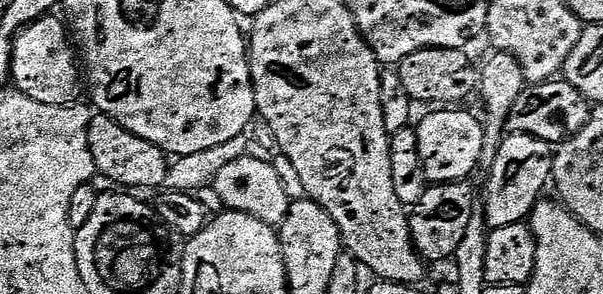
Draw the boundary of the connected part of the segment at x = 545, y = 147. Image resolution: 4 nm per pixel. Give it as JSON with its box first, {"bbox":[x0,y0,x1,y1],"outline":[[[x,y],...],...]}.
{"bbox":[481,133,553,230],"outline":[[[508,133],[502,139],[496,160],[486,171],[487,187],[481,198],[481,213],[491,230],[522,223],[530,215],[532,206],[540,199],[543,189],[551,182],[553,150],[548,143],[533,135]]]}

